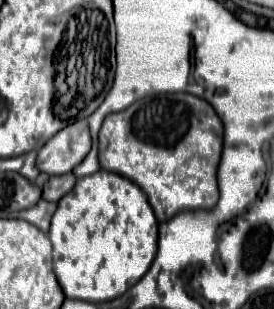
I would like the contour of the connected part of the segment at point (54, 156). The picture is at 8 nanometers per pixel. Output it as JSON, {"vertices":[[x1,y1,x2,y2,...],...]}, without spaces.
{"vertices":[[87,121,71,123,37,153,37,169,47,175,65,175,77,167,91,149]]}

